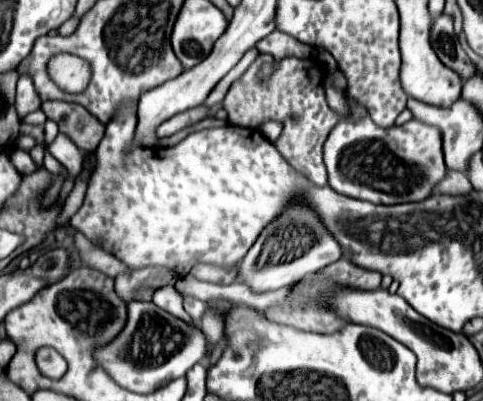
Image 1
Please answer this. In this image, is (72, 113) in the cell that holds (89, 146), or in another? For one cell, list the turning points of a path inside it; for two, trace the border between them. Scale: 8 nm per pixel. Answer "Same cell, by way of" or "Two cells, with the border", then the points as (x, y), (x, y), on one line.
Same cell, by way of (75, 131)

